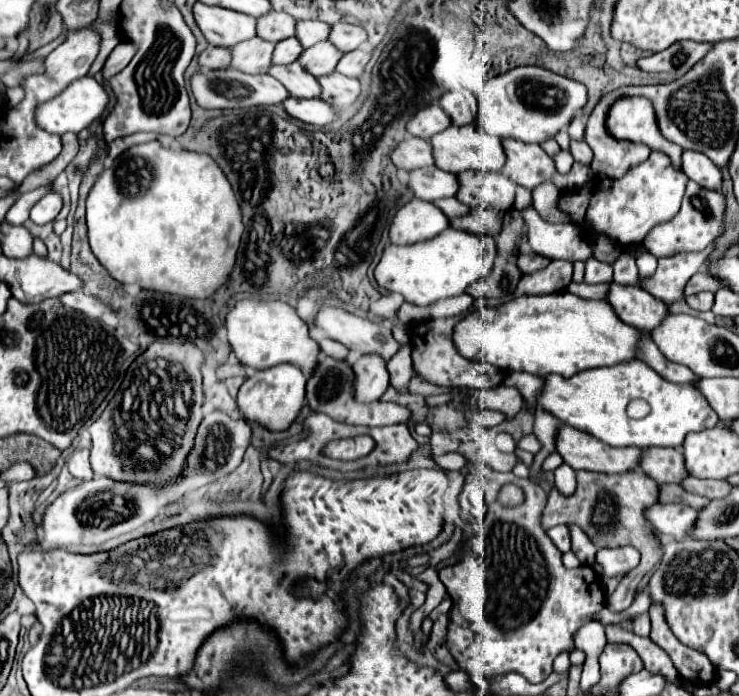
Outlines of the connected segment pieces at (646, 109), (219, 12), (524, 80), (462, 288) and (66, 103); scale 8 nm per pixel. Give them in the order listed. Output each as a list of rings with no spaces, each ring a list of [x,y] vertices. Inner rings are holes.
[[[624,97],[618,103],[614,103],[614,107],[608,113],[608,131],[618,139],[644,143],[652,151],[666,153],[672,159],[674,167],[681,170],[683,149],[662,137],[656,125],[652,103],[648,99]]]
[[[196,3],[194,19],[214,47],[232,47],[256,37],[256,19],[246,13]]]
[[[516,67],[504,75],[486,79],[486,83],[482,83],[474,95],[480,105],[480,127],[486,133],[500,139],[516,139],[536,145],[566,129],[576,111],[582,111],[588,101],[586,85],[542,67]]]
[[[448,227],[444,233],[440,233],[440,237],[434,237],[434,239],[424,241],[424,243],[386,245],[382,259],[374,269],[374,275],[376,275],[376,281],[378,281],[380,287],[400,293],[408,303],[426,307],[426,305],[436,303],[438,299],[448,299],[448,297],[456,297],[456,295],[466,293],[466,289],[474,281],[478,281],[482,277],[488,277],[488,273],[492,271],[494,259],[496,259],[496,241],[494,241],[494,237],[490,237],[490,235],[482,237],[482,235],[474,235],[474,233],[468,233],[468,231]]]
[[[82,77],[82,79],[76,79],[72,85],[68,85],[52,101],[40,105],[36,111],[36,121],[42,129],[46,129],[50,133],[58,133],[58,135],[64,135],[66,131],[78,133],[78,131],[90,127],[94,121],[98,121],[104,115],[108,103],[110,103],[110,95],[100,81],[96,81],[94,77]]]

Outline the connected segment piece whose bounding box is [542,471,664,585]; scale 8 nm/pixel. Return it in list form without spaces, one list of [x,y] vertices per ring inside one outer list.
[[[576,471],[576,493],[570,499],[548,499],[548,505],[542,513],[544,529],[552,525],[578,525],[598,549],[614,549],[632,545],[644,557],[644,569],[634,569],[634,583],[638,585],[640,579],[652,571],[660,557],[664,555],[664,545],[660,533],[656,533],[650,521],[644,517],[646,509],[656,501],[656,493],[660,493],[660,485],[652,481],[644,471],[632,471],[622,475],[606,475],[594,471]]]

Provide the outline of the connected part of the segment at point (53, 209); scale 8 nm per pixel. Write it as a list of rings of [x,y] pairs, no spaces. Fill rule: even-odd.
[[[50,189],[32,209],[30,209],[30,219],[36,225],[46,225],[56,219],[56,215],[62,209],[62,195],[54,189]]]

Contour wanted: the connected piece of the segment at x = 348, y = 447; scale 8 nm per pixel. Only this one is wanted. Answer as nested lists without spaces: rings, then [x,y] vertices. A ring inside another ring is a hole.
[[[364,435],[364,437],[354,437],[354,439],[338,439],[338,441],[328,441],[324,447],[324,455],[340,461],[352,461],[368,455],[374,449],[374,441]]]

